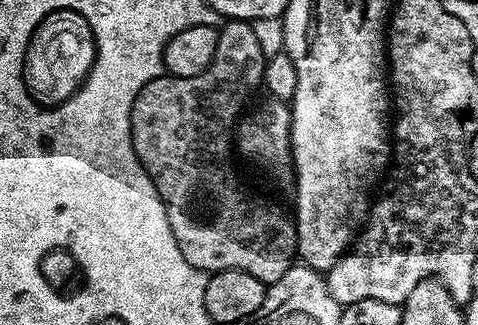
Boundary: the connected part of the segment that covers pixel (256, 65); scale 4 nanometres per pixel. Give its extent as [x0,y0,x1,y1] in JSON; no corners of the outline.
[131,20,296,286]

